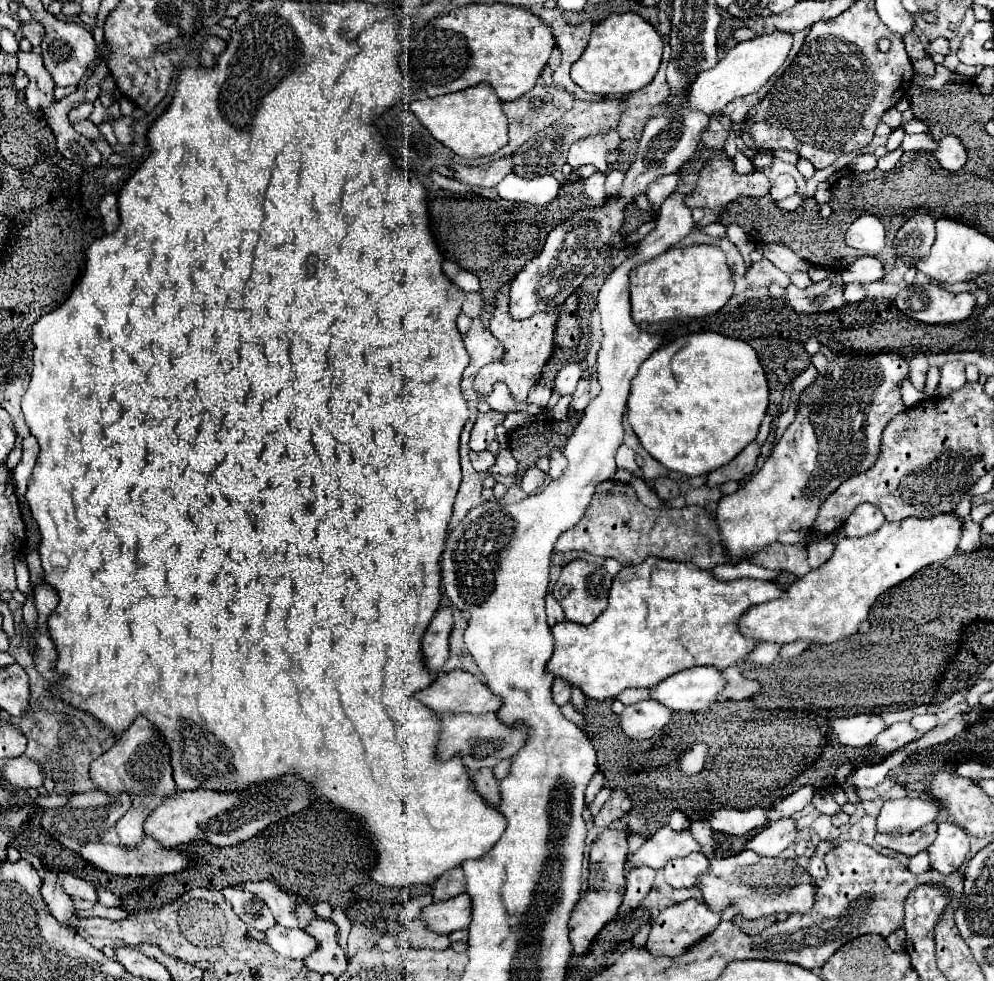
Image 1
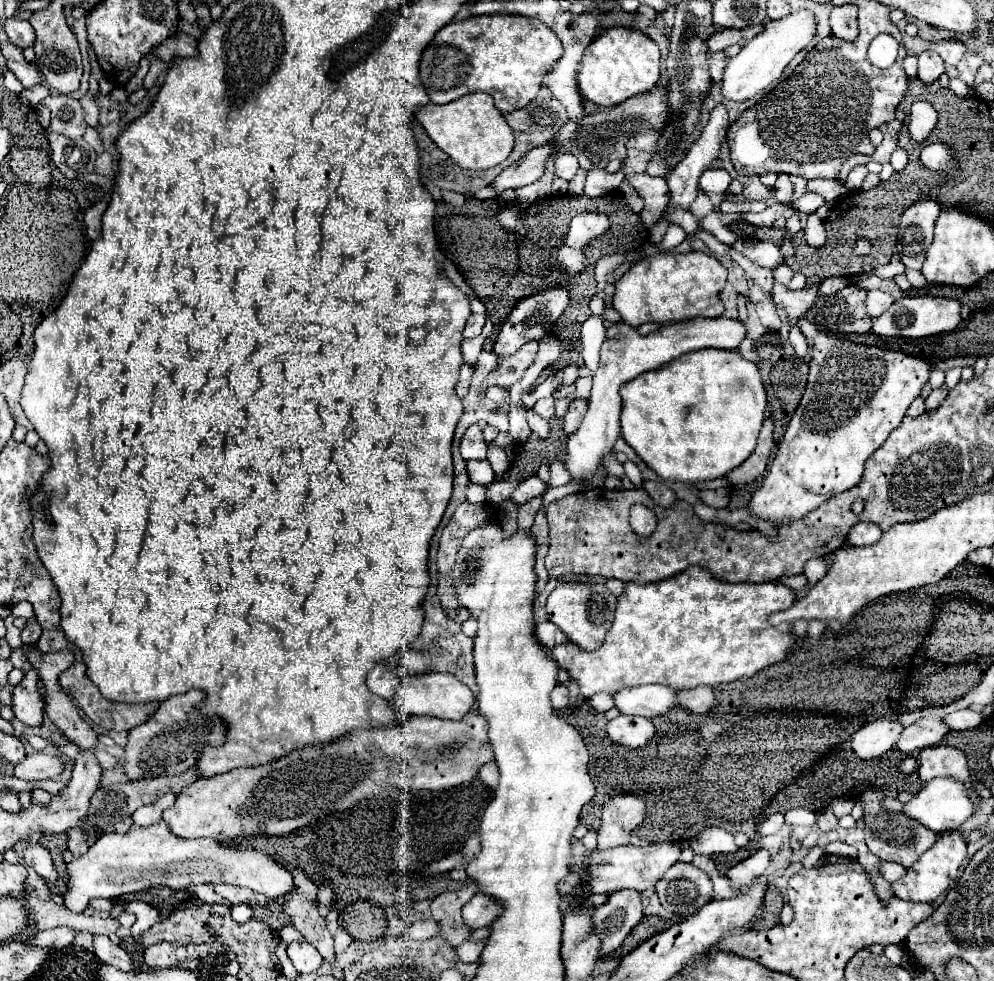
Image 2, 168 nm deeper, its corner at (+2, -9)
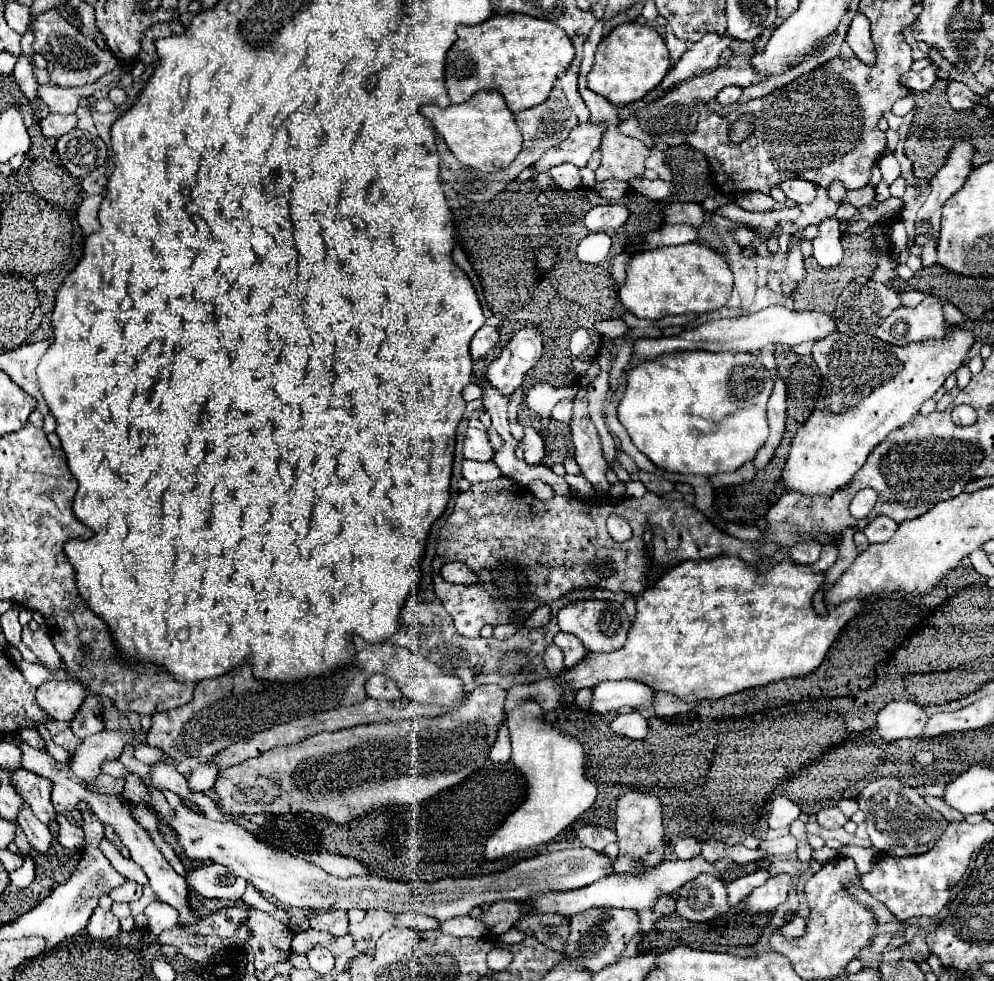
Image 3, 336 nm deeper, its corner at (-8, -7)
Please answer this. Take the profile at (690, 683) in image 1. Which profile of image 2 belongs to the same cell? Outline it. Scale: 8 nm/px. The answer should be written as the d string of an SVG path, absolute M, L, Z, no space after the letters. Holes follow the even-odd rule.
M658 684L648 686L634 686L634 688L622 688L612 694L614 706L620 710L620 714L626 716L644 716L654 718L662 716L676 704L676 690L664 688Z

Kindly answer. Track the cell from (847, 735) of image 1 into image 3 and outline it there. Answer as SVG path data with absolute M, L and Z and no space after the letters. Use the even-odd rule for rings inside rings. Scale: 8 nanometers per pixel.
M894 700L878 712L876 730L884 742L916 738L920 736L926 718L922 706L908 700Z

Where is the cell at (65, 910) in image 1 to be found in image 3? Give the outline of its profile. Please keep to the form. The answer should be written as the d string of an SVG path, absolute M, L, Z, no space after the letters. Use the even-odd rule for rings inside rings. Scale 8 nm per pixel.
M28 806L22 808L22 812L18 814L16 822L18 822L20 828L24 830L24 834L28 836L30 846L32 846L36 852L46 854L48 848L52 846L52 834L50 834L48 826L42 824L42 822L32 814L32 810L30 810Z

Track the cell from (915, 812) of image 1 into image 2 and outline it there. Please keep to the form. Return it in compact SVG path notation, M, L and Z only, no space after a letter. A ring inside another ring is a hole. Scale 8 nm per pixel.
M950 776L934 778L916 794L916 798L912 798L904 806L904 814L940 834L940 832L956 830L962 822L966 822L972 816L972 800L968 798L968 792L966 792L966 786L962 780L956 780Z

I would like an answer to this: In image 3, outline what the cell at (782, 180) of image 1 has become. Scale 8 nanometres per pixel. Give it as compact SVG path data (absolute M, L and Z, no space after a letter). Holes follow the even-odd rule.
M792 178L780 184L780 188L784 190L784 194L794 202L794 204L808 204L814 200L816 196L816 186L812 182L800 180L800 178Z

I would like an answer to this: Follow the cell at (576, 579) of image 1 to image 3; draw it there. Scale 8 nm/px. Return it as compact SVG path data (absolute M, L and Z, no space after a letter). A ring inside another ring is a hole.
M574 600L558 612L558 626L562 632L576 634L588 652L614 652L624 646L630 620L620 602L614 600Z

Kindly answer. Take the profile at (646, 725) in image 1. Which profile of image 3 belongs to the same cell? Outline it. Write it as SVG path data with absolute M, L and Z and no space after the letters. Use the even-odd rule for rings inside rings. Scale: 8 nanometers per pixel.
M628 712L628 714L618 714L612 720L612 730L620 736L628 736L632 740L644 740L650 732L648 728L648 718L644 718L640 712Z

